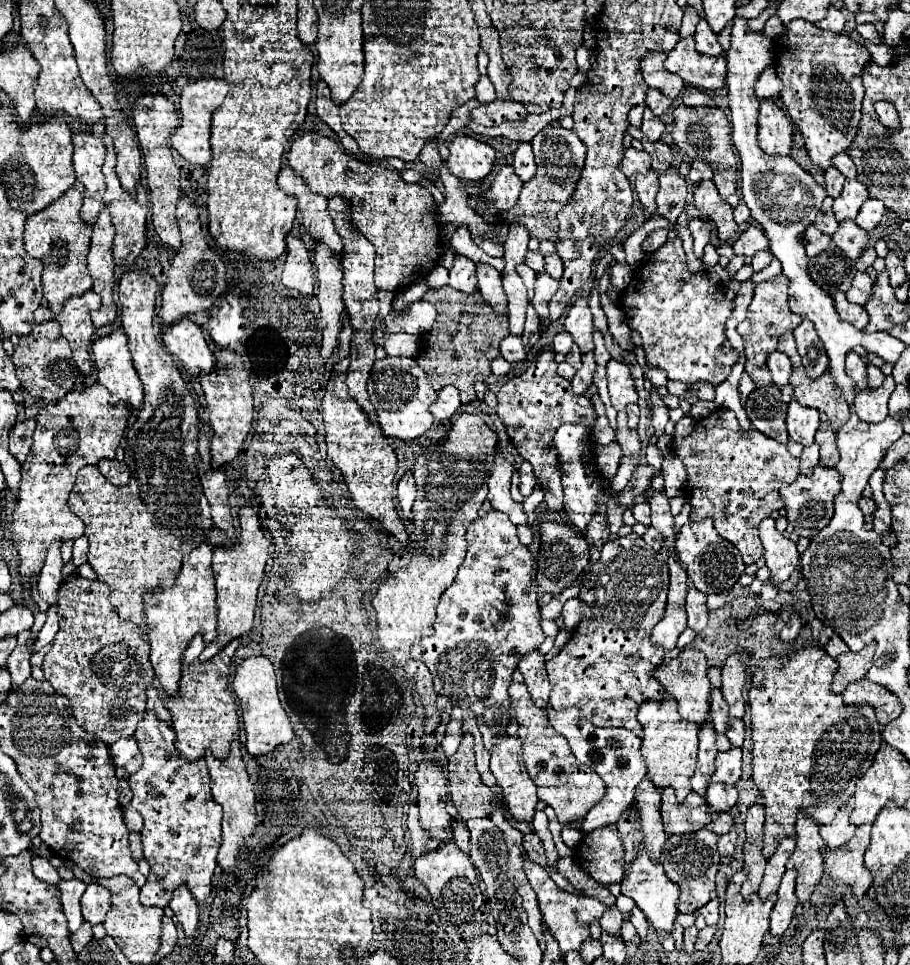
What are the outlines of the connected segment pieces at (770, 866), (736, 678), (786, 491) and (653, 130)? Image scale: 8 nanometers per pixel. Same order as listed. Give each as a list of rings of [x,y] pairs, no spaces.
[[[784,839],[784,841],[778,845],[776,853],[768,859],[766,871],[764,871],[764,879],[762,879],[762,885],[760,885],[760,889],[758,889],[758,895],[760,895],[762,899],[766,899],[766,897],[770,897],[772,893],[778,891],[780,879],[782,879],[782,875],[784,875],[784,871],[786,871],[784,865],[786,865],[788,857],[792,855],[792,851],[794,851],[794,839]]]
[[[732,653],[722,667],[722,695],[730,705],[730,717],[744,715],[742,689],[746,683],[746,669],[750,667],[750,657],[746,653]]]
[[[816,467],[810,477],[800,475],[792,485],[782,485],[780,495],[786,503],[786,513],[788,521],[794,525],[794,531],[800,537],[816,537],[832,519],[834,515],[834,497],[840,493],[840,475],[836,469],[826,469],[826,467]]]
[[[646,107],[646,111],[644,111],[644,121],[642,121],[642,133],[650,139],[650,141],[658,141],[660,139],[660,135],[662,135],[662,131],[664,131],[664,123]]]

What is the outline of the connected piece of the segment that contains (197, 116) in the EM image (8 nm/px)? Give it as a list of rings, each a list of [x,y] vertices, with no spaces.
[[[201,78],[194,83],[188,83],[184,89],[182,89],[182,95],[180,95],[180,113],[182,113],[182,119],[180,119],[180,125],[176,129],[176,133],[172,135],[172,147],[190,163],[196,163],[196,165],[206,165],[212,157],[212,151],[210,151],[210,117],[212,117],[212,111],[220,107],[220,103],[224,101],[226,93],[230,91],[228,83],[224,79],[216,78]]]

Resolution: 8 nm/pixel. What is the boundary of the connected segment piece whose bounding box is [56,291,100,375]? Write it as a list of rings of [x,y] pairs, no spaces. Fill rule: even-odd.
[[[86,291],[80,297],[70,297],[68,301],[64,301],[62,313],[56,317],[62,335],[68,339],[70,349],[74,353],[74,363],[84,375],[92,373],[90,341],[96,329],[90,321],[90,313],[98,307],[100,307],[100,297],[94,291]]]

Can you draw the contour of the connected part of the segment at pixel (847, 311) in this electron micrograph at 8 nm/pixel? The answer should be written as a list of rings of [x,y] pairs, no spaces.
[[[836,293],[834,301],[836,301],[836,311],[838,311],[838,315],[840,315],[842,321],[852,323],[856,329],[864,329],[868,325],[868,313],[866,313],[866,309],[862,305],[850,303],[846,299],[846,293]]]

